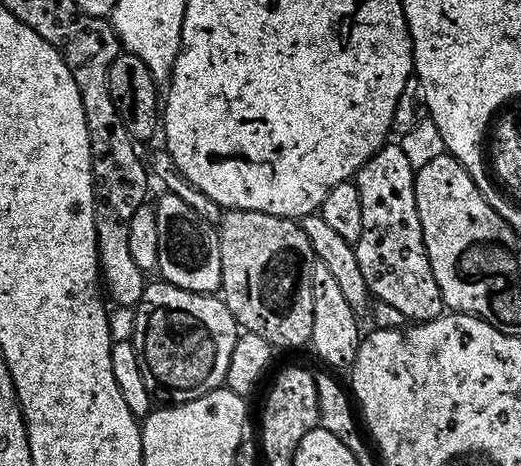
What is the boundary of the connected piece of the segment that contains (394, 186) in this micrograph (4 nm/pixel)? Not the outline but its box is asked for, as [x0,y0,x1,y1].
[356,145,445,323]

